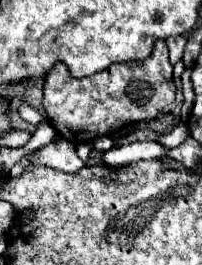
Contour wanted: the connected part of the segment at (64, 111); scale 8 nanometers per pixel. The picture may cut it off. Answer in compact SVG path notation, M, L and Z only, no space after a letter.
M164 40L156 42L156 48L152 54L142 62L128 62L128 64L110 64L106 70L86 76L86 78L72 78L68 74L68 68L64 64L56 64L44 82L44 110L48 116L48 122L54 126L54 130L68 140L70 144L86 144L94 142L98 136L114 134L134 122L142 120L154 120L158 114L164 112L166 106L174 102L174 78L172 78L172 64L168 62L168 48Z

